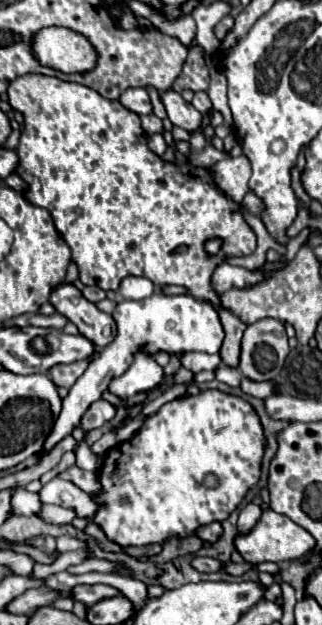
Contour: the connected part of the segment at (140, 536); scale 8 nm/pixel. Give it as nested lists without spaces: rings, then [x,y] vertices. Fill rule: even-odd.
[[[205,390],[191,398],[173,400],[157,414],[149,416],[131,442],[123,442],[107,452],[99,472],[103,494],[93,498],[101,504],[95,522],[103,528],[107,538],[119,546],[163,544],[169,536],[189,536],[203,524],[223,522],[243,500],[245,492],[257,484],[263,446],[263,428],[255,410],[245,400],[219,390]],[[207,472],[219,478],[217,488],[203,486],[203,476]]]

